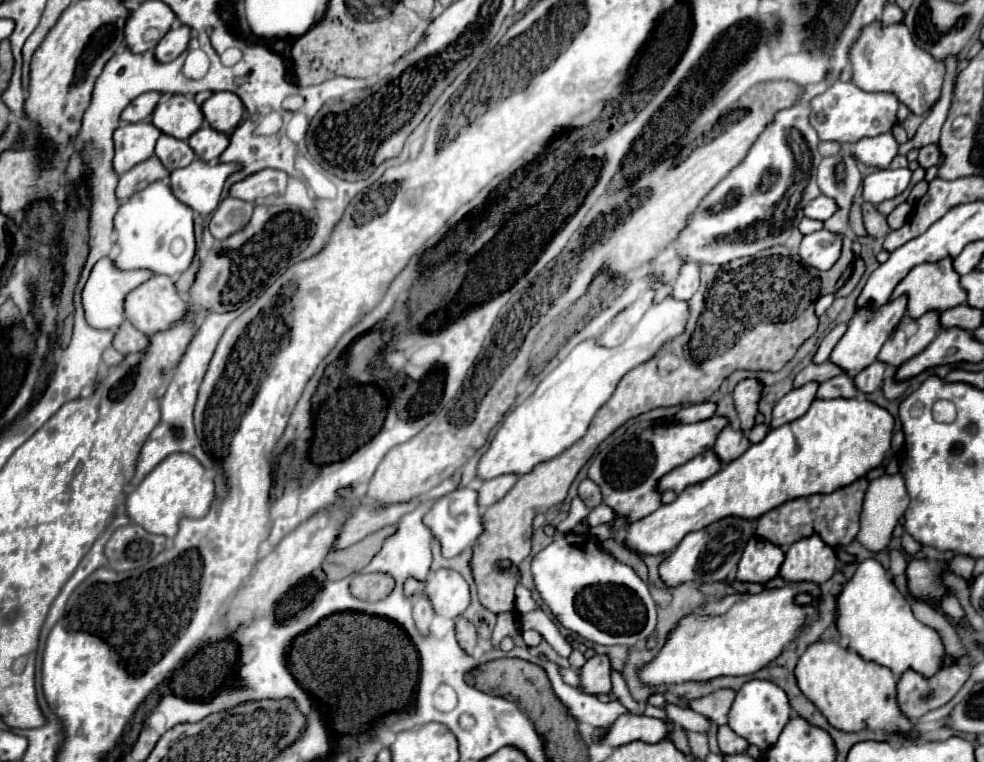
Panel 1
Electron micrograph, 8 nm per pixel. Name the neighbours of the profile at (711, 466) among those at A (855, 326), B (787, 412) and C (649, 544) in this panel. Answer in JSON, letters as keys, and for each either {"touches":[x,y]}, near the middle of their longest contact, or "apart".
{"A":"apart","B":"apart","C":{"touches":[702,480]}}

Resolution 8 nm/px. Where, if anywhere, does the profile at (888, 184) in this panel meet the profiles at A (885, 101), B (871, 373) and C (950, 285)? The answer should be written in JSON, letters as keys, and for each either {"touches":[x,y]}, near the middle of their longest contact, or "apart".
{"A":"apart","B":"apart","C":"apart"}

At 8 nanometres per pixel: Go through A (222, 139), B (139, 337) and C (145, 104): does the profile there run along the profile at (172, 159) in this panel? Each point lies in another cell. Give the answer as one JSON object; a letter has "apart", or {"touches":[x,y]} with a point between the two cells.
{"A":{"touches":[192,148]},"B":"apart","C":"apart"}

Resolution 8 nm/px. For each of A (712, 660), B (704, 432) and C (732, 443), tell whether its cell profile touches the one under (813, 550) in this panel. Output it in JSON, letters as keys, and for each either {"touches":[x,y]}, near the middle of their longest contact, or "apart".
{"A":{"touches":[806,580]},"B":"apart","C":"apart"}

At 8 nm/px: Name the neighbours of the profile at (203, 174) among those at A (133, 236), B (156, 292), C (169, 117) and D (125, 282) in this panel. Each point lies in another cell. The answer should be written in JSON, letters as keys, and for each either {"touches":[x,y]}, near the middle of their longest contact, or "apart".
{"A":{"touches":[180,199]},"B":"apart","C":"apart","D":"apart"}

